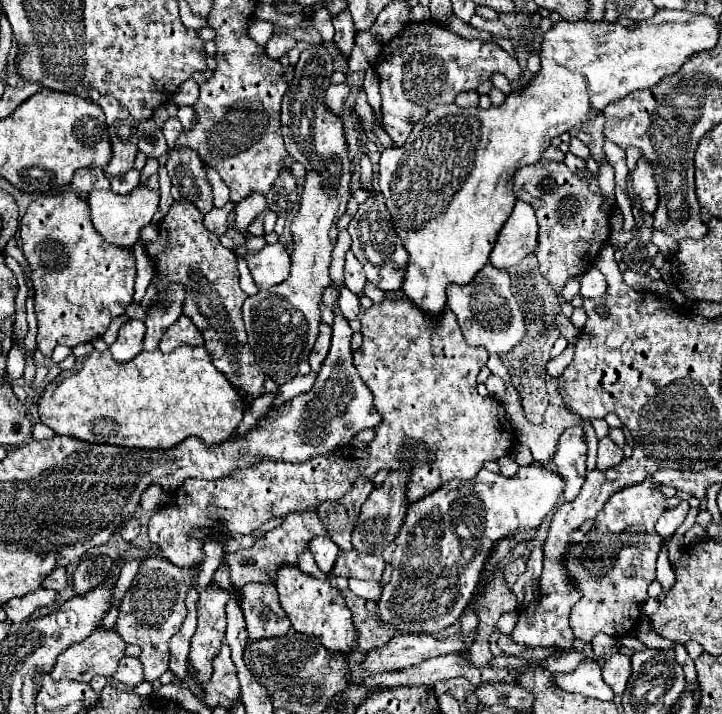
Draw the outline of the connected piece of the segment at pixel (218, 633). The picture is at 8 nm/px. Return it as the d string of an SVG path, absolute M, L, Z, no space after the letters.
M210 583L198 599L198 629L192 637L190 665L202 681L210 679L212 659L220 653L226 631L226 597L228 591Z

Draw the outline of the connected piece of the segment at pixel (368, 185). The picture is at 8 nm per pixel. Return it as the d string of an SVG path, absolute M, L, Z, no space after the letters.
M362 157L362 161L360 161L360 181L362 181L364 191L374 191L374 187L372 187L372 177L374 177L374 173L372 173L372 163L370 163L368 157Z

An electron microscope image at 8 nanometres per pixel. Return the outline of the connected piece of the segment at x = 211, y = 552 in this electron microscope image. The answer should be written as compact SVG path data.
M204 541L202 543L202 563L200 563L200 575L198 575L198 591L212 581L214 571L224 559L222 543L220 541Z

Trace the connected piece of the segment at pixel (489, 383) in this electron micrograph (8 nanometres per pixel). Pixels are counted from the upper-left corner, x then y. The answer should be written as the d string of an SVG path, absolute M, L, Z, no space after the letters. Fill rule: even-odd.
M496 375L495 377L488 377L486 380L486 388L490 392L489 394L496 399L496 401L502 401L506 394L504 381Z

